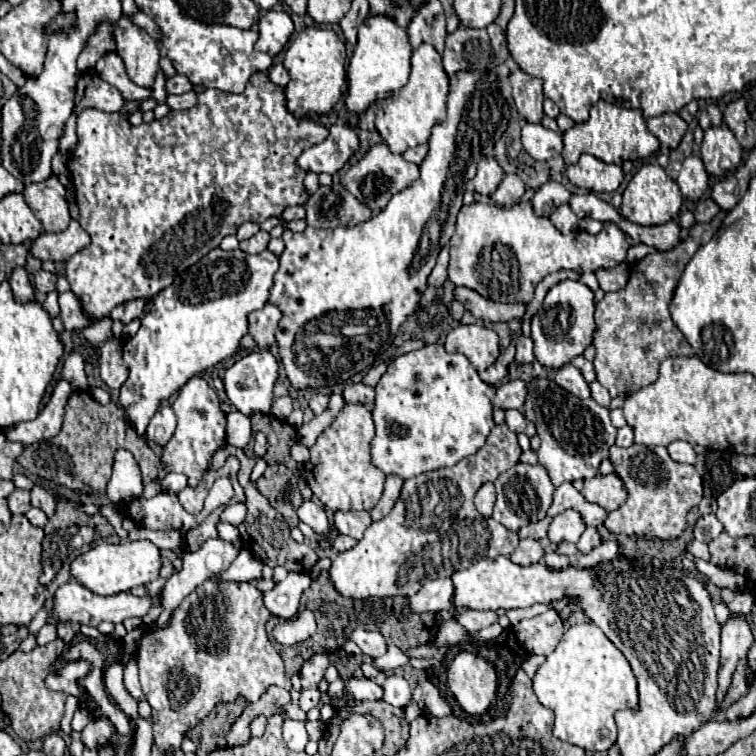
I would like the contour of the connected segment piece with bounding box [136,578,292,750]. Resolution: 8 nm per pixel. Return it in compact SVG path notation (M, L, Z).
M210 578L182 600L172 612L168 626L152 628L142 634L136 648L136 662L142 690L152 706L154 742L160 748L176 750L182 744L186 730L196 726L218 702L234 702L238 696L256 702L272 684L288 690L292 688L292 682L286 678L284 662L266 634L266 622L270 616L272 614L264 606L264 592L256 586Z

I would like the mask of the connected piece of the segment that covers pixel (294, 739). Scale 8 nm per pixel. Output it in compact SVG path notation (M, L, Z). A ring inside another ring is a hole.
M284 720L284 742L290 750L302 752L308 744L308 732L306 722L300 720Z

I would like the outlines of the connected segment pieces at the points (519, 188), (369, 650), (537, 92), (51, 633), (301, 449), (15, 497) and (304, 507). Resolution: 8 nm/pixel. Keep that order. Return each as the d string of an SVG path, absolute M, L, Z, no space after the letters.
M506 174L504 180L500 182L500 186L496 188L496 192L492 194L492 200L498 206L510 208L514 202L518 202L522 198L524 190L526 190L526 186L524 186L524 182L516 174Z
M356 628L356 630L352 630L350 640L356 642L360 646L360 650L372 658L382 656L386 652L386 640L380 632L368 632L368 630Z
M520 68L510 72L510 84L512 84L512 98L516 102L516 108L520 116L526 122L538 124L544 116L542 112L542 80L534 78Z
M44 624L40 628L40 632L36 634L36 644L38 646L46 646L52 640L56 640L56 624Z
M300 443L293 445L290 453L291 457L300 465L305 464L310 459L309 449Z
M16 488L8 496L8 506L12 514L26 514L26 510L30 510L30 492Z
M304 500L298 508L298 516L304 524L308 524L316 534L324 534L330 530L328 516L324 512L324 506L314 500Z

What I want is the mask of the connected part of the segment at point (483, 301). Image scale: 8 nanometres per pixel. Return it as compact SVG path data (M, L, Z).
M456 288L454 296L468 312L484 322L510 322L512 318L522 318L528 306L526 302L494 302L470 288Z

